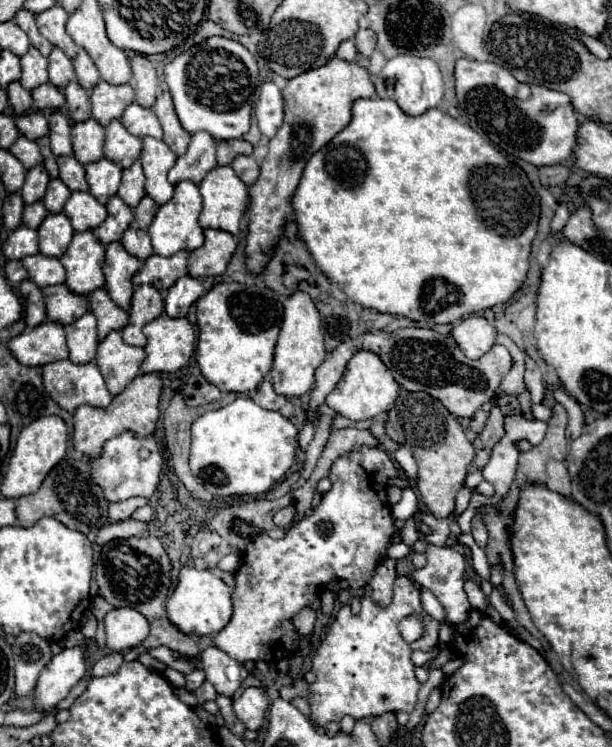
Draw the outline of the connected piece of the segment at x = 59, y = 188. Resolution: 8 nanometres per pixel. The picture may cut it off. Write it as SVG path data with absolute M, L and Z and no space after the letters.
M53 178L53 180L49 182L47 194L45 194L45 198L43 198L45 208L47 208L51 214L63 212L63 206L65 206L69 194L71 194L71 190L63 184L63 180L61 180L61 178Z

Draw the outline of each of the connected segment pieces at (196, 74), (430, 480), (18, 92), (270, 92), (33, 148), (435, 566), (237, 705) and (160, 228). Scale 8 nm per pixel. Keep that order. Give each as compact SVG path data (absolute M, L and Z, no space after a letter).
M211 36L191 46L165 66L165 82L171 90L181 126L191 134L205 130L213 134L215 140L241 138L247 134L257 78L259 70L253 54L241 42L223 36Z
M403 392L391 408L391 422L387 418L387 434L397 444L401 444L401 440L411 440L411 450L421 472L421 480L417 476L421 498L435 518L449 518L455 510L455 496L465 482L467 468L475 458L475 448L465 436L459 422L453 420L449 410L437 398L425 392Z
M11 82L7 86L7 96L9 96L9 104L15 108L17 114L25 114L31 108L31 104L33 104L31 92L25 90L21 86L21 82Z
M265 82L261 86L259 102L255 104L255 116L261 134L267 138L273 138L273 134L283 124L283 98L281 90L273 82Z
M19 136L17 142L13 142L13 146L9 148L9 152L11 152L17 160L21 160L27 170L43 162L43 156L41 156L41 150L39 150L37 142L33 142L33 140L25 138L25 136Z
M433 544L427 546L425 554L427 554L427 566L421 568L421 570L415 570L411 578L413 578L419 586L431 590L431 592L437 596L437 600L443 604L443 608L445 608L445 612L447 612L447 616L445 616L445 622L447 622L447 624L451 624L451 626L463 624L463 622L467 620L469 612L471 612L469 598L467 598L467 594L465 594L465 590L463 590L465 558L463 558L455 548L451 548L451 546L433 546Z
M247 688L239 698L233 700L233 710L235 710L237 718L249 730L261 728L267 708L269 708L269 696L261 688Z
M183 180L179 184L175 184L175 194L173 198L157 208L157 214L149 226L149 236L151 236L151 244L153 244L153 252L155 254L175 254L177 250L195 250L197 246L201 246L201 242L205 240L203 236L203 228L199 226L199 214L201 214L201 194L199 194L199 186Z

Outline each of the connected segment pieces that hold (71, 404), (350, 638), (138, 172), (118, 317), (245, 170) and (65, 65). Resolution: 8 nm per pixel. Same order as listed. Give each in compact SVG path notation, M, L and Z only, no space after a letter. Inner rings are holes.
M57 360L45 364L43 384L51 398L69 412L81 404L105 408L113 400L95 362L75 364L71 360Z
M399 576L397 582L395 582L393 600L387 608L375 606L369 598L361 598L361 614L359 616L353 616L349 606L343 606L339 610L339 614L335 616L335 620L331 624L331 630L329 630L327 638L323 640L323 644L319 646L319 650L313 658L313 668L311 670L317 676L315 682L307 684L307 682L299 680L293 686L285 686L285 688L281 688L281 698L287 698L287 700L291 700L295 696L305 698L311 706L311 718L319 726L325 726L331 720L339 722L341 716L345 716L345 714L353 716L355 720L365 718L365 716L379 716L383 712L397 712L397 710L403 710L407 714L411 714L415 704L417 704L417 694L419 694L419 688L421 688L419 680L415 678L415 668L417 666L411 662L411 652L415 652L415 650L429 652L439 640L439 626L441 626L441 622L435 620L433 616L429 616L425 612L423 604L421 604L419 586L409 576ZM407 616L419 616L421 624L423 624L423 636L417 638L415 642L403 640L403 636L399 634L399 628L397 628L399 622Z
M135 160L129 168L123 170L123 180L121 180L121 186L119 186L117 196L119 196L127 206L135 208L135 206L139 204L139 200L145 196L143 184L145 184L143 168L141 168L141 162Z
M97 288L89 294L89 310L93 310L97 318L99 340L103 340L111 330L121 330L129 322L129 314L109 298L105 288Z
M239 154L235 160L233 160L233 170L237 172L237 176L247 184L251 186L257 178L259 178L259 164L255 162L253 156L245 156L245 154Z
M53 48L53 52L49 54L49 82L57 88L65 88L71 80L75 80L73 62L65 56L63 50Z

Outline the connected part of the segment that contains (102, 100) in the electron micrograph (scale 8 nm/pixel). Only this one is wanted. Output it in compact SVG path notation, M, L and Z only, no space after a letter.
M101 80L91 90L91 106L93 106L93 118L101 122L101 126L107 126L111 120L121 118L125 106L135 100L135 90L131 84L113 86L105 80Z

